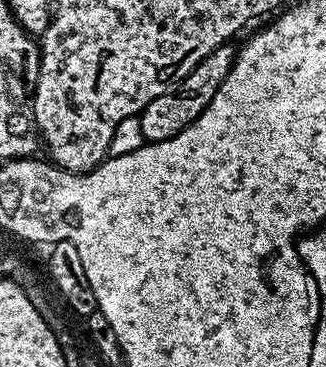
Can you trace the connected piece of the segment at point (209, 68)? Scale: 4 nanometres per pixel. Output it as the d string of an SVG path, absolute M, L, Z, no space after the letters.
M227 42L219 46L215 52L208 54L188 78L184 78L172 91L160 94L160 98L152 98L148 106L140 114L142 124L142 134L146 142L156 140L167 140L176 134L180 134L198 115L212 102L212 98L218 90L220 84L228 78L230 67L234 64L236 48L233 43Z

